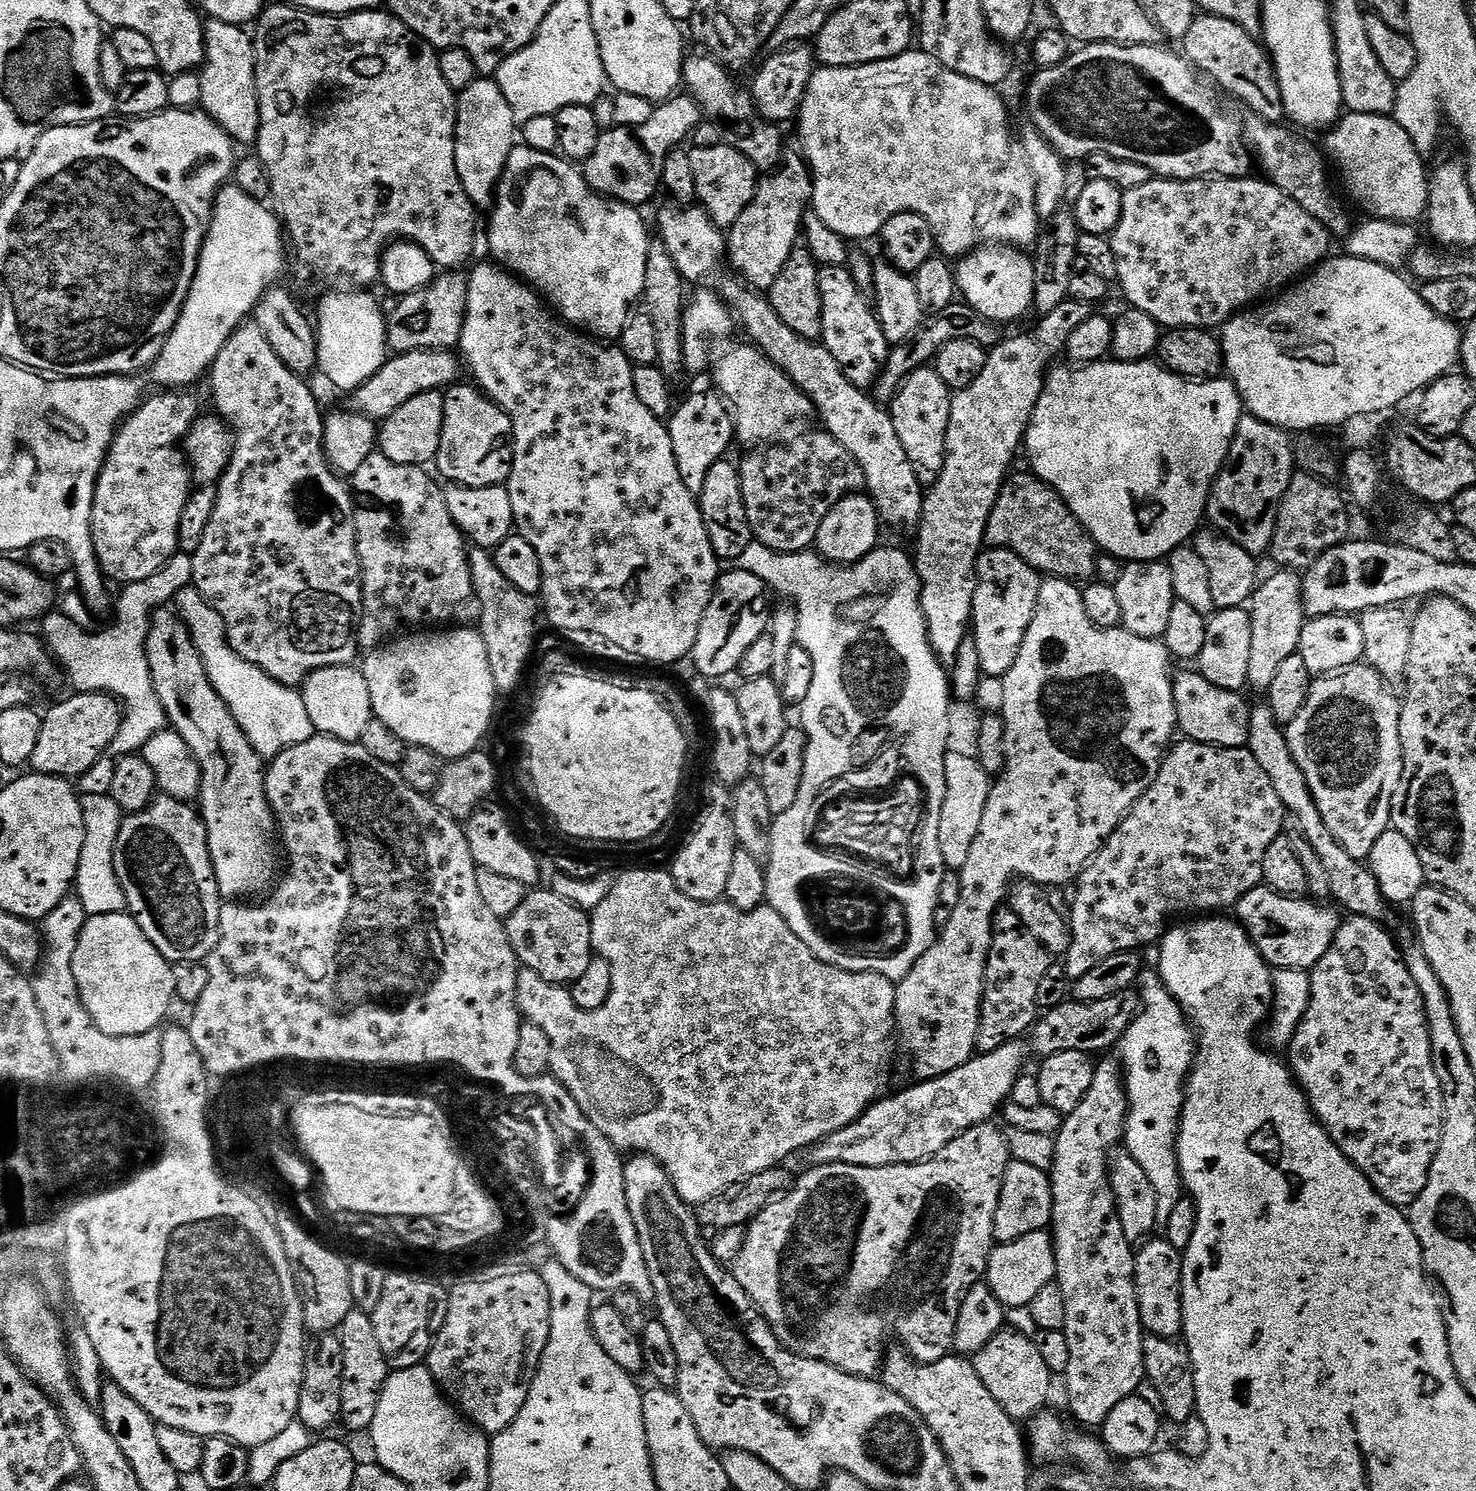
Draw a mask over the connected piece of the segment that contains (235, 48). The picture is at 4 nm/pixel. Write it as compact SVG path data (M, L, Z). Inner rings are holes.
M209 19L204 34L204 63L199 69L199 107L237 145L255 145L260 129L260 107L256 97L256 45L239 24Z

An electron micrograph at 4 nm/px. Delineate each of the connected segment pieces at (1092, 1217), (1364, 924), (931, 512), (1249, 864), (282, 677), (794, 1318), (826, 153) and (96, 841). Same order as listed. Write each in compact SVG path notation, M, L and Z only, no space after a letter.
M1115 1059L1112 1060L1099 1061L1096 1064L1094 1082L1090 1082L1090 1090L1086 1090L1086 1098L1082 1098L1082 1102L1078 1102L1078 1107L1063 1117L1060 1130L1054 1137L1056 1145L1054 1146L1054 1162L1050 1173L1052 1181L1050 1235L1053 1250L1056 1254L1056 1276L1054 1280L1055 1283L1062 1286L1062 1294L1066 1297L1066 1326L1064 1327L1064 1333L1066 1334L1066 1342L1070 1342L1070 1366L1066 1366L1066 1370L1062 1373L1062 1380L1064 1380L1065 1386L1068 1387L1068 1408L1072 1411L1073 1418L1078 1423L1085 1424L1085 1426L1080 1426L1088 1430L1096 1430L1104 1425L1106 1418L1110 1418L1110 1410L1114 1410L1114 1406L1118 1406L1118 1402L1122 1402L1126 1397L1137 1395L1141 1391L1140 1383L1143 1385L1146 1380L1144 1375L1144 1338L1146 1333L1144 1327L1140 1325L1136 1287L1134 1286L1136 1254L1133 1245L1126 1238L1126 1234L1122 1234L1122 1222L1118 1222L1118 1214L1114 1206L1114 1190L1110 1186L1110 1178L1108 1177L1110 1153L1113 1151L1111 1148L1123 1141L1124 1127L1128 1121L1128 1085L1122 1075L1121 1065Z
M1353 915L1341 923L1330 950L1310 970L1310 1002L1286 1049L1286 1060L1316 1121L1330 1134L1338 1150L1366 1174L1378 1195L1404 1210L1422 1194L1442 1138L1442 1090L1430 1058L1422 994L1418 994L1410 970L1406 970L1401 949L1398 944L1396 948L1384 926Z
M1071 298L1064 300L1062 306L1050 310L1050 314L1040 316L1036 328L1022 333L1021 336L1009 335L991 349L986 358L986 366L982 366L982 374L978 374L978 378L970 382L970 386L959 389L953 395L950 422L946 430L944 469L933 479L936 481L933 482L932 489L927 489L920 523L914 532L914 563L920 579L920 605L926 622L928 641L932 652L945 666L954 664L959 647L970 636L972 603L976 589L976 563L986 548L984 535L990 510L994 510L994 502L1006 483L1008 467L1011 466L1016 451L1021 451L1034 406L1044 392L1045 379L1053 367L1052 359L1067 349L1070 334L1074 334L1074 330L1078 330L1078 326L1082 326L1082 322L1086 322L1086 318L1093 315L1093 305Z
M1187 738L1181 741L1169 747L1158 778L1075 881L1072 916L1070 912L1072 941L1062 957L1069 981L1082 978L1082 974L1094 970L1098 962L1113 954L1155 945L1163 937L1171 916L1183 912L1216 914L1224 910L1220 908L1231 909L1250 890L1261 887L1262 858L1286 828L1282 798L1278 798L1270 778L1266 778L1248 747L1215 748Z
M245 322L236 329L236 332L226 342L226 346L222 346L222 350L218 354L218 358L214 358L210 369L210 380L212 376L212 396L216 399L216 408L214 408L215 415L220 419L225 420L228 427L231 428L233 434L232 442L232 457L226 466L226 470L222 474L219 484L215 485L216 501L214 502L214 514L210 514L210 523L206 526L206 534L202 534L202 546L198 546L196 552L191 553L190 560L192 560L192 580L190 580L191 587L196 588L202 594L202 598L206 598L206 602L214 610L218 610L218 614L224 623L224 633L228 635L228 644L236 653L242 658L246 658L246 662L256 664L258 670L262 670L270 678L274 678L274 682L278 682L287 688L299 689L307 680L310 674L314 674L323 668L330 666L342 666L343 664L351 665L352 660L358 653L358 641L356 639L356 630L358 627L358 613L360 606L364 602L364 595L360 589L360 559L358 558L358 550L356 549L356 521L354 519L354 493L350 487L349 481L345 477L339 475L333 470L332 465L324 456L324 417L325 413L320 412L320 404L316 401L314 393L308 389L308 380L303 376L299 376L297 372L291 372L282 362L282 358L278 358L278 354L274 354L270 342L266 342L266 334L262 334L262 330L254 322Z
M989 1122L966 1130L961 1136L954 1138L950 1146L921 1164L895 1164L881 1168L853 1164L817 1164L809 1167L809 1172L796 1176L796 1185L785 1196L766 1206L766 1210L752 1219L751 1224L747 1225L744 1245L734 1265L734 1275L738 1286L746 1290L764 1319L779 1333L781 1344L789 1352L795 1356L804 1356L807 1360L826 1362L851 1376L872 1378L881 1371L891 1332L901 1340L899 1343L903 1351L918 1364L938 1362L955 1349L958 1310L962 1310L962 1298L966 1298L968 1291L985 1279L988 1271L988 1259L994 1247L994 1214L998 1210L998 1198L1002 1194L1002 1178L1010 1163L1008 1137L994 1125L995 1123Z
M909 50L903 52L900 56L895 56L889 60L883 60L882 62L874 62L873 64L863 64L862 66L854 66L853 68L826 68L823 66L817 67L812 73L810 82L806 86L806 94L802 98L800 103L800 110L798 113L798 125L800 124L800 148L811 173L812 173L812 202L810 205L811 211L818 214L818 218L822 218L822 222L826 222L826 226L830 226L830 230L834 230L834 234L843 236L845 240L849 242L855 242L855 240L868 240L871 238L879 237L880 232L886 226L886 222L890 222L890 218L894 218L894 214L902 214L903 212L913 212L918 214L922 218L926 218L926 222L930 222L932 227L932 236L936 239L936 248L939 249L945 257L963 258L968 255L969 252L976 251L981 246L1008 246L1017 250L1028 250L1035 245L1040 230L1042 227L1042 221L1038 213L1036 213L1036 203L1034 202L1034 174L1030 174L1030 162L1026 162L1026 150L1023 143L1012 133L1012 124L1008 121L1008 108L1004 105L1004 100L999 96L997 89L990 84L983 84L982 82L974 82L970 78L966 78L962 74L958 74L954 70L950 70L944 64L940 63L939 59L935 55L932 56L928 52L916 52L917 50Z
M94 794L81 799L84 815L84 841L82 842L82 858L78 858L74 895L86 906L89 916L98 914L114 914L127 909L126 894L118 882L118 874L114 870L114 842L118 842L118 830L122 813L118 802L114 802L111 794L103 796Z

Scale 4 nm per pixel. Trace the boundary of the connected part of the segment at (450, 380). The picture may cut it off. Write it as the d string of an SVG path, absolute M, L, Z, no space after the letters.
M414 350L389 355L384 365L355 392L351 393L350 400L357 413L367 416L369 420L383 422L387 416L394 414L398 406L410 402L410 398L418 398L418 394L438 392L455 385L461 378L462 360L452 350Z

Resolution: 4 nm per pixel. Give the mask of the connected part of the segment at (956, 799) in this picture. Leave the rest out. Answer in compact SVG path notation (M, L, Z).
M949 751L944 765L946 794L942 798L942 815L938 818L938 852L942 853L948 870L958 870L966 866L966 858L974 847L974 838L978 838L982 813L986 811L986 802L990 798L994 780L976 758L966 758L965 755Z

